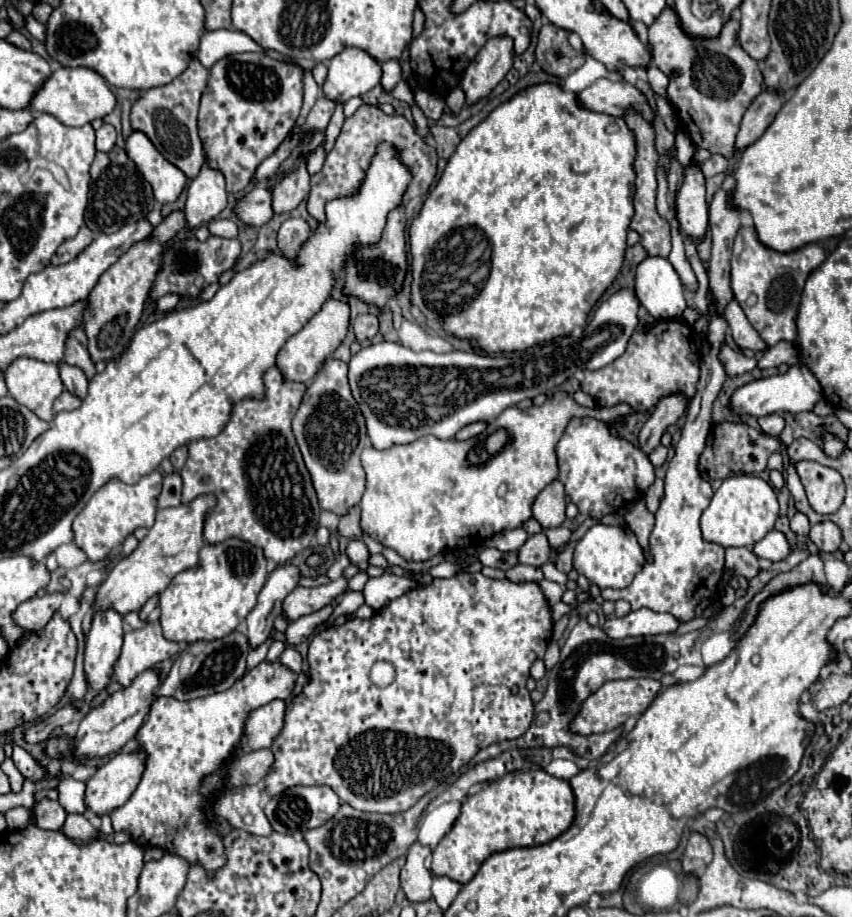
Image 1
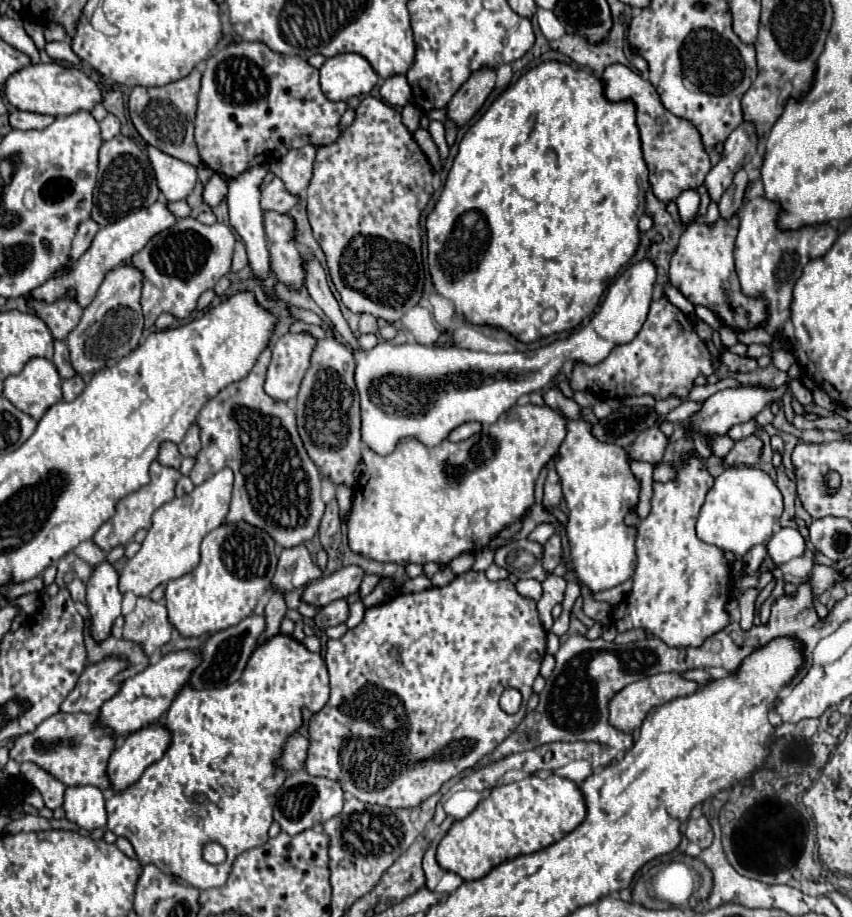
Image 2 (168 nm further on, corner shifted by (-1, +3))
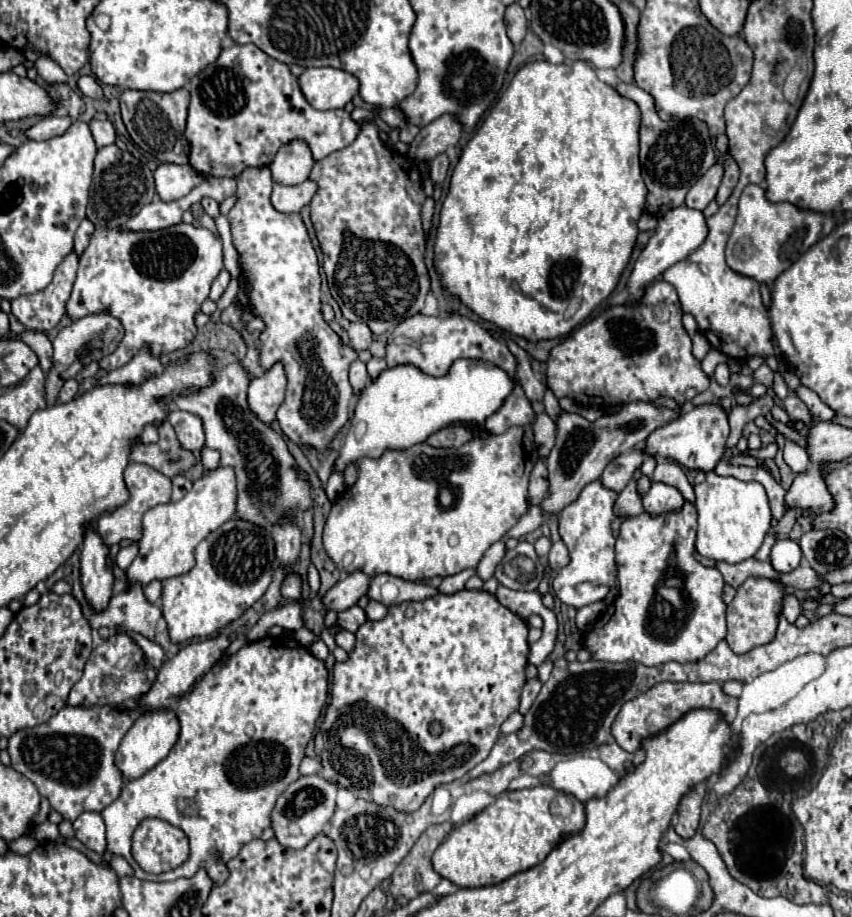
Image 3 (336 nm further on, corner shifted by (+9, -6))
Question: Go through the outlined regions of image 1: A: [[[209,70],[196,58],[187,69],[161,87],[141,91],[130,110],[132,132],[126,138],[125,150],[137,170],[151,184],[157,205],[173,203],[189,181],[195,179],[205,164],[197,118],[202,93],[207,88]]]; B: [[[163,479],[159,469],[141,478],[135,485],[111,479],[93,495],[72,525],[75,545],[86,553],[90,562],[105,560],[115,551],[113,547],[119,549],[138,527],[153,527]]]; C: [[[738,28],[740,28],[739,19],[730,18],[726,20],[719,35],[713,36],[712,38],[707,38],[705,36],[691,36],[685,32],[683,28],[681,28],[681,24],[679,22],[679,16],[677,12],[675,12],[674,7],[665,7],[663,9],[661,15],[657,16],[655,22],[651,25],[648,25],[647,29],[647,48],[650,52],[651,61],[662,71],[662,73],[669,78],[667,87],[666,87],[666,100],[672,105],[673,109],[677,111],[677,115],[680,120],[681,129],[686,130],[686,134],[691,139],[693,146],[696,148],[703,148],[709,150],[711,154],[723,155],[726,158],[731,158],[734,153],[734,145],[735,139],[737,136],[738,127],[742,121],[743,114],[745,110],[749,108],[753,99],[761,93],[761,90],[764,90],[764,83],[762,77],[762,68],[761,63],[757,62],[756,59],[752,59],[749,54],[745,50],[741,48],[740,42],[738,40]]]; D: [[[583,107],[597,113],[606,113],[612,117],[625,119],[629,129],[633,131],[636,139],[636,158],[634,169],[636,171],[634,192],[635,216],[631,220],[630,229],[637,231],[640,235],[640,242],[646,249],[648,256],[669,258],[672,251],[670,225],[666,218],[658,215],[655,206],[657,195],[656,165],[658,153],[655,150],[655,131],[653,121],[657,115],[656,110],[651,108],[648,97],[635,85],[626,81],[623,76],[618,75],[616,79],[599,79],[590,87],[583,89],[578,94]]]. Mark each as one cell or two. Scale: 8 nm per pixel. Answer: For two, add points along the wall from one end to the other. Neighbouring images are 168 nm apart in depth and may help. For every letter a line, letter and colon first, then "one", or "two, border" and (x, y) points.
A: two, border (133, 131), (140, 130), (189, 180)
B: one
C: one
D: two, border (621, 116), (630, 111), (635, 111), (652, 125)

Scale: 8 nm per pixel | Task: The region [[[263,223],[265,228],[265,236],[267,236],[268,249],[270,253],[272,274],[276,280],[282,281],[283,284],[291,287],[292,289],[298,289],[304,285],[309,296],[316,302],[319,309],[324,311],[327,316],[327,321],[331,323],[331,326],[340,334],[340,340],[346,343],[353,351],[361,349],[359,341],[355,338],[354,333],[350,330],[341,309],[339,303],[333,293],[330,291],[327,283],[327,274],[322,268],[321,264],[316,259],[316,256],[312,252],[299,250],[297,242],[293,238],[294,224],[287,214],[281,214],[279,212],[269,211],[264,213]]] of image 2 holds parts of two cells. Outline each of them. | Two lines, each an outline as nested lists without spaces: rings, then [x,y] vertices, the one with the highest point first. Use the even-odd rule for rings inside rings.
[[[269,211],[264,213],[263,223],[272,274],[288,287],[298,289],[304,284],[304,272],[301,250],[293,238],[293,220],[287,214]]]
[[[302,251],[301,255],[304,272],[303,285],[306,287],[309,296],[316,302],[319,309],[324,311],[327,321],[340,334],[340,340],[351,347],[353,351],[361,349],[359,341],[355,338],[354,333],[350,330],[345,318],[342,316],[343,314],[340,312],[338,301],[336,301],[328,287],[325,270],[312,252]]]

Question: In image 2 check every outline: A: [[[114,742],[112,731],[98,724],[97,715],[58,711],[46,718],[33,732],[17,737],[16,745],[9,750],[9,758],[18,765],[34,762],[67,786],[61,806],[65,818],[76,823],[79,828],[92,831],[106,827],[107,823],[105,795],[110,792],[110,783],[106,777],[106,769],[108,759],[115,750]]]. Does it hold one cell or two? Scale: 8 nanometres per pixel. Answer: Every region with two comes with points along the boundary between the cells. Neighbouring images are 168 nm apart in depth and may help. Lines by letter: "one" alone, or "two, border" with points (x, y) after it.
A: two, border (67, 787), (91, 784), (106, 792)

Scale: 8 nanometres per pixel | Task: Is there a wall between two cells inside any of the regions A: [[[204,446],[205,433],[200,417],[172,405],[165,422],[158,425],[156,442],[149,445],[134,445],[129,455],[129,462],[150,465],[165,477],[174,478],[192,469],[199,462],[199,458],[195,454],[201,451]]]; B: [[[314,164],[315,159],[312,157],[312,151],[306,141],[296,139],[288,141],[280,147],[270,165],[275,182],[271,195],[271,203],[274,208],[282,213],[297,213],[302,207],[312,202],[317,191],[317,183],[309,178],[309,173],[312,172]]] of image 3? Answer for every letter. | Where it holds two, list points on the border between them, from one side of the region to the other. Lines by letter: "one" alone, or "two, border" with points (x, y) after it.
A: two, border (166, 420), (175, 431), (179, 442), (194, 454)
B: two, border (309, 178), (297, 184), (288, 185), (275, 182)

